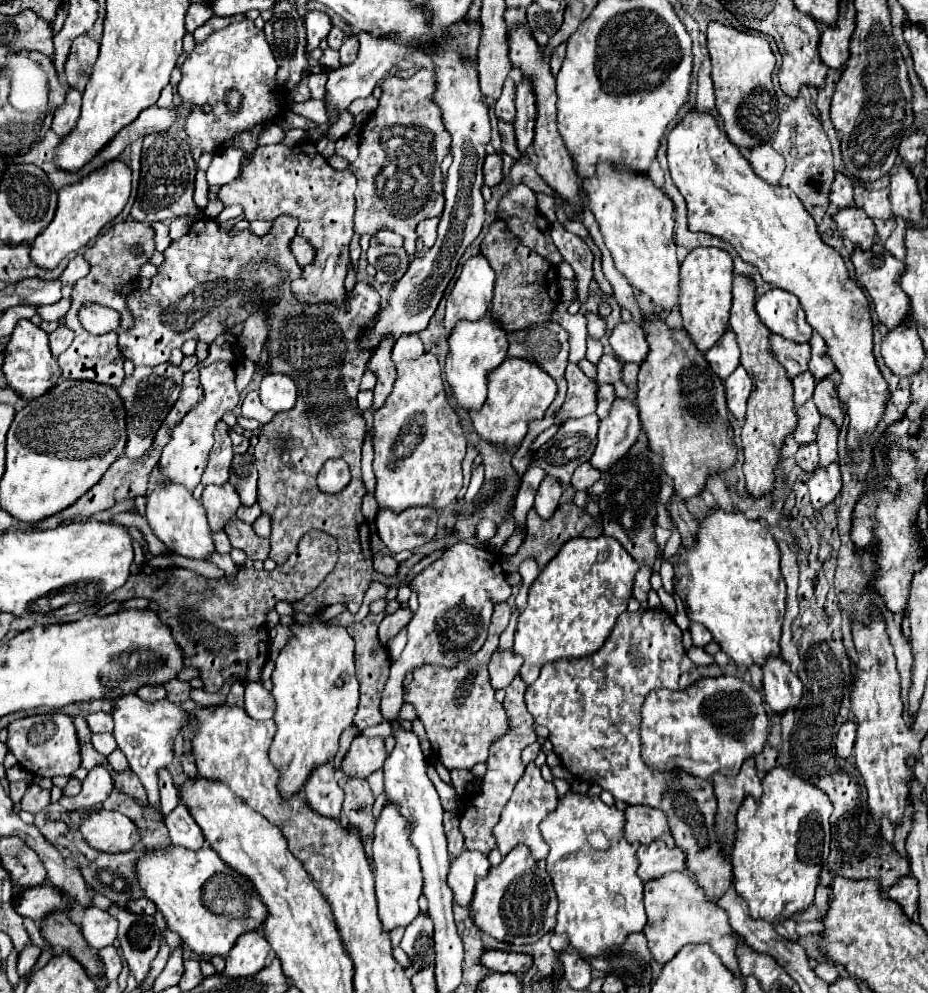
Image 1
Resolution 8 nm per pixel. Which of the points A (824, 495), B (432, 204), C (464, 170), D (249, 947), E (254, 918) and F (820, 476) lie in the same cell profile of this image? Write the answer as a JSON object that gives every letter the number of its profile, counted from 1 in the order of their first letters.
{"A":1,"B":2,"C":3,"D":4,"E":5,"F":1}

